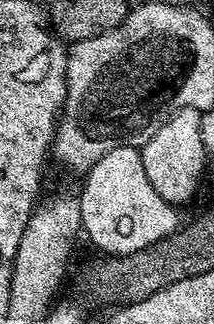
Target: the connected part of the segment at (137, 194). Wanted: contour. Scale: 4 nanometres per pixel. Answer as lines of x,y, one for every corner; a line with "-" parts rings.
122,147
105,153
86,172
80,203
81,231
107,257
132,255
155,243
166,241
181,226
174,206
166,203
149,185
140,148

